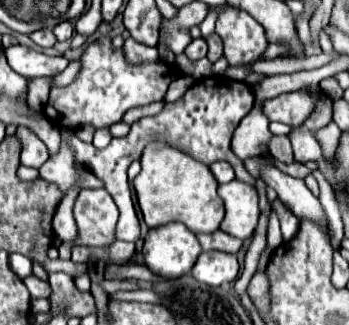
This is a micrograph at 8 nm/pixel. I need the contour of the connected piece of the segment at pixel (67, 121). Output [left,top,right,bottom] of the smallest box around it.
[44,36,176,130]

